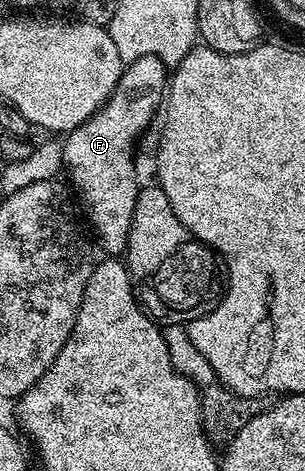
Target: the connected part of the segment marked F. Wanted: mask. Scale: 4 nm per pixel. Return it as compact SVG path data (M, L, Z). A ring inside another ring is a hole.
M107 102L97 113L93 113L93 117L89 117L89 121L85 121L77 129L66 132L64 139L67 140L62 140L61 143L63 165L66 174L71 174L70 186L77 192L77 199L81 207L81 202L83 202L91 227L99 234L100 245L107 250L104 252L111 257L122 256L127 250L133 209L137 205L137 193L141 186L139 175L135 172L135 142L142 137L143 130L150 125L151 118L155 115L155 107L151 103L115 102Z

